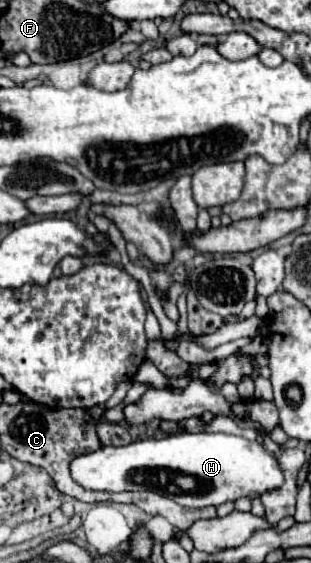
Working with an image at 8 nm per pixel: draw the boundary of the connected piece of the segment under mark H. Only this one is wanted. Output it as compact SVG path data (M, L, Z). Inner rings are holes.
M185 432L171 434L165 438L149 438L137 440L127 446L103 446L101 450L79 456L71 462L71 476L77 484L87 490L105 490L105 492L125 492L125 490L153 490L157 494L175 500L185 508L205 508L205 506L221 506L225 502L235 502L243 496L261 496L263 492L271 492L283 486L283 470L279 468L279 456L271 454L257 440L251 442L243 436L233 434L209 434L209 432Z

